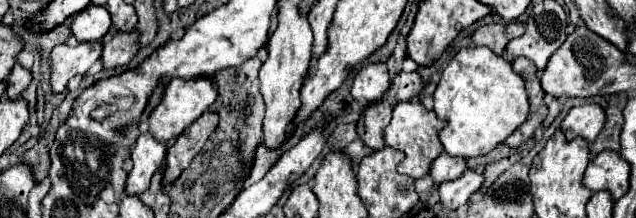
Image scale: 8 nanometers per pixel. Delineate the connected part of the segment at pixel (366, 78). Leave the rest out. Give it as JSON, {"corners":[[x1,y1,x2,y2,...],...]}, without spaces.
{"corners":[[370,63,358,71,350,93,362,107,368,107,372,103,378,103,388,91,388,87,390,87,390,77,386,63]]}

